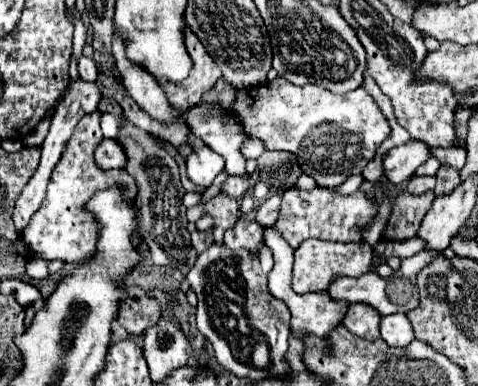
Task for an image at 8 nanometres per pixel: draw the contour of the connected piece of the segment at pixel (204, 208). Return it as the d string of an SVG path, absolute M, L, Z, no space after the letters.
M218 193L216 197L212 197L210 201L204 201L192 209L188 209L188 217L190 221L192 219L198 219L202 215L210 215L214 219L214 243L220 245L222 243L222 237L224 233L238 221L240 217L240 203L238 199L230 197L230 195L224 195L224 193Z

